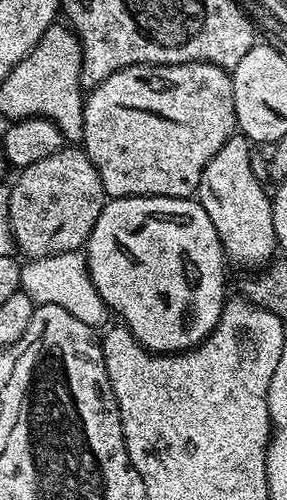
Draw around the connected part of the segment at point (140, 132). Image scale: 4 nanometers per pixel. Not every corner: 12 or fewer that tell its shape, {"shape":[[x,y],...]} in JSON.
{"shape":[[137,63],[85,96],[107,196],[189,199],[237,126],[211,63]]}

